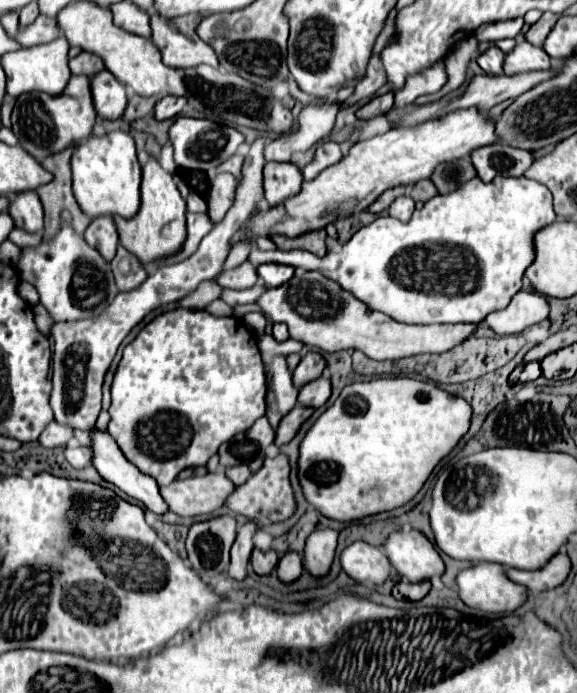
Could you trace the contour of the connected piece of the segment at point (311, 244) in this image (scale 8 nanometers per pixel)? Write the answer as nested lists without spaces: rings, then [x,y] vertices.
[[[325,230],[307,232],[307,234],[301,234],[301,236],[295,236],[295,238],[289,238],[289,236],[283,236],[283,234],[275,234],[271,240],[283,250],[287,250],[287,248],[303,248],[303,250],[309,250],[309,252],[313,252],[317,256],[323,256],[327,252]]]

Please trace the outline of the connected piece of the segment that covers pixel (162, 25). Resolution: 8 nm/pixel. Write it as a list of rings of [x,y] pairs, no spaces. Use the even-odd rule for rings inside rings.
[[[151,14],[153,44],[163,56],[163,64],[171,68],[195,68],[209,64],[219,68],[217,54],[195,34],[195,24],[201,16],[183,16],[179,20],[163,20]]]

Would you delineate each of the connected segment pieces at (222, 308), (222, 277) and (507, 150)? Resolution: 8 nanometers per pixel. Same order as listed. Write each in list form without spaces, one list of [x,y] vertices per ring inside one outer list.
[[[213,300],[211,304],[205,306],[205,310],[207,310],[209,314],[213,314],[213,316],[231,316],[231,314],[233,314],[233,310],[231,310],[223,300]]]
[[[243,262],[241,266],[233,268],[233,270],[225,270],[217,276],[217,284],[223,288],[233,288],[233,290],[243,290],[243,288],[251,288],[259,282],[257,270],[255,266],[251,266],[249,262]]]
[[[489,144],[477,148],[471,154],[477,176],[483,182],[491,182],[497,174],[501,176],[523,176],[525,170],[533,164],[533,154],[529,150],[505,146],[505,144]]]

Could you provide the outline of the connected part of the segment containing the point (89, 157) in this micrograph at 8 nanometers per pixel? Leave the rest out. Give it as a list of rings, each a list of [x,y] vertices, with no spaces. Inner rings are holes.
[[[113,130],[105,136],[89,136],[77,144],[73,158],[73,194],[81,204],[87,216],[135,216],[139,210],[139,184],[141,184],[141,166],[135,154],[135,142],[127,132]]]

